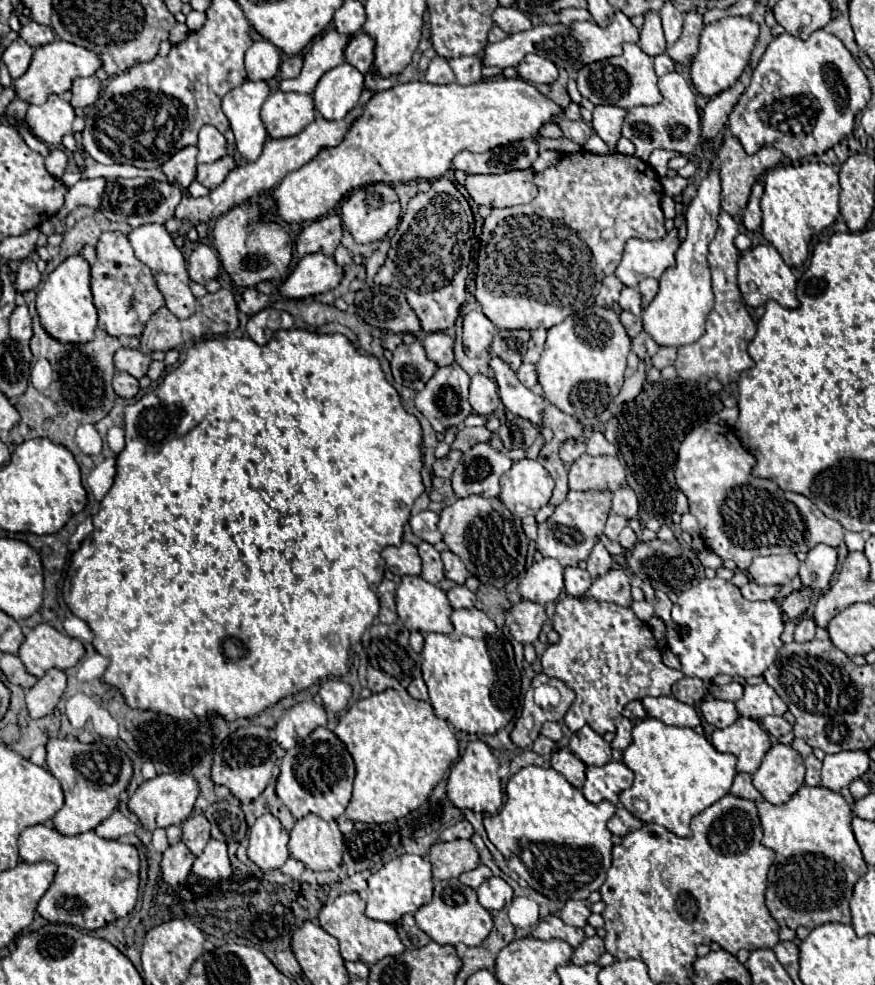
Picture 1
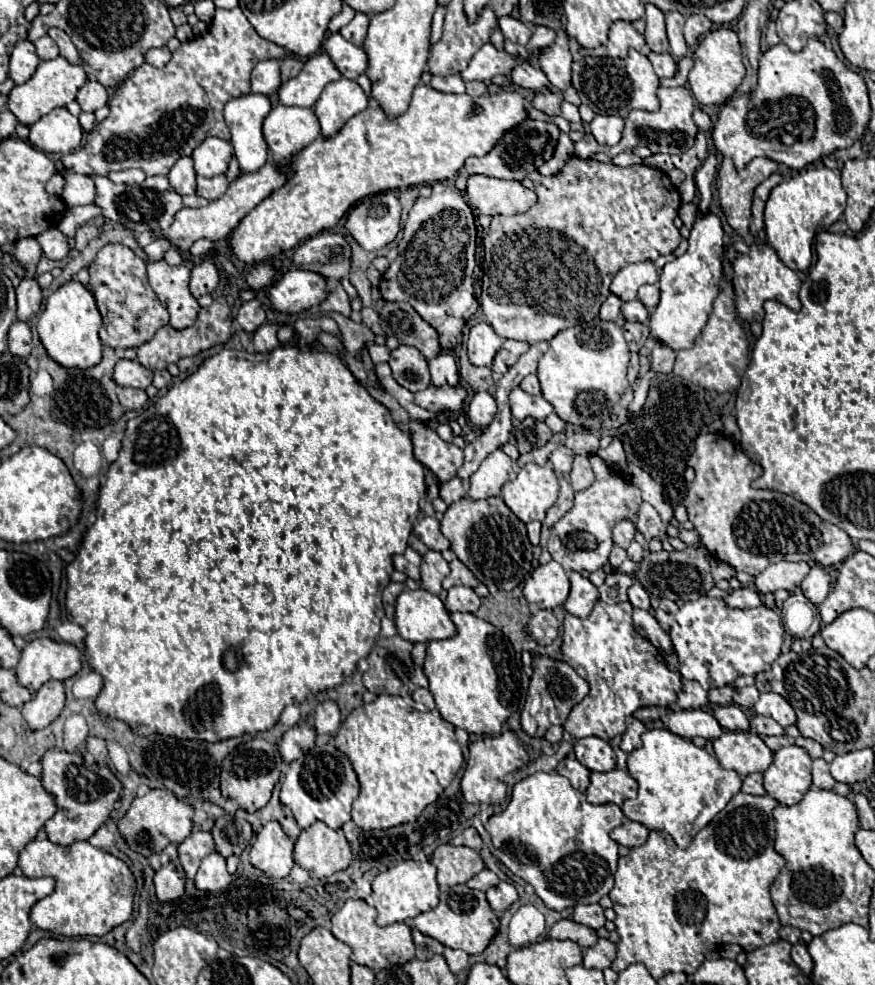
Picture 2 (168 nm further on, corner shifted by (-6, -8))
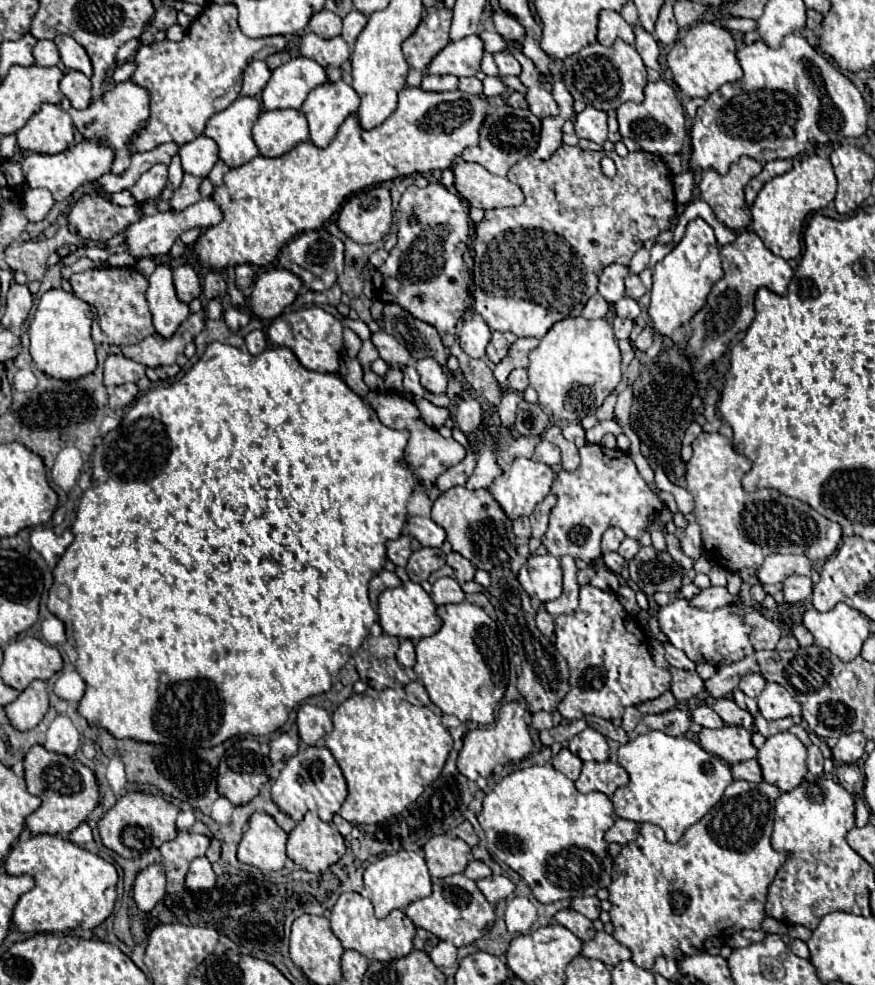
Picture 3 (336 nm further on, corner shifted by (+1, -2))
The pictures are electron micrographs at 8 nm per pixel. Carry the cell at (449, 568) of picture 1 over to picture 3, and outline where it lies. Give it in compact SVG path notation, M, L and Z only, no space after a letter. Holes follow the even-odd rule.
M457 552L447 554L447 564L455 570L455 578L457 578L461 584L473 580L475 568L473 568L473 564L471 564L469 560L465 560L461 554L457 554Z

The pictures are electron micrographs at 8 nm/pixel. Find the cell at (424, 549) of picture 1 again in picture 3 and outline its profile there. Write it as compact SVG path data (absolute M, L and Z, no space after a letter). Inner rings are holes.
M419 548L411 554L407 564L407 574L413 582L421 584L429 578L431 572L445 566L445 554L439 548Z

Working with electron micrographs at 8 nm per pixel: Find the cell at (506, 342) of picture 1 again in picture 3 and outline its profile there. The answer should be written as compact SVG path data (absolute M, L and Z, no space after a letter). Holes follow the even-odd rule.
M493 332L493 338L487 346L487 358L497 364L499 360L503 360L507 356L507 350L511 348L511 344L517 340L515 334L511 332Z

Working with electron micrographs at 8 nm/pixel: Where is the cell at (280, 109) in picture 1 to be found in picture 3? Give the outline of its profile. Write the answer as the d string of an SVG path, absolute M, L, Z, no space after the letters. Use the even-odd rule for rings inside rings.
M287 108L287 110L263 110L253 126L253 140L255 140L261 156L275 158L275 156L289 152L299 142L307 142L309 140L309 126L299 110L291 110L291 108Z

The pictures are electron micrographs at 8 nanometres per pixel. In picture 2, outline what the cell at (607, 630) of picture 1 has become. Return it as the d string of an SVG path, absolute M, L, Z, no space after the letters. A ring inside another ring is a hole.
M598 600L594 604L592 614L582 620L576 616L566 614L564 618L564 634L562 634L562 658L590 684L588 696L576 704L570 716L564 722L564 730L568 730L574 738L584 736L598 736L610 740L626 730L626 718L632 716L644 704L648 706L674 706L678 692L682 690L682 676L666 668L666 664L658 656L658 648L654 648L646 638L642 638L632 622L632 604L618 602L606 604Z

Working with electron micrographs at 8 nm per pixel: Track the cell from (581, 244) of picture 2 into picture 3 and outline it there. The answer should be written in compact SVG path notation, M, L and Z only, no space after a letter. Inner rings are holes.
M559 146L557 152L549 158L549 160L535 160L533 156L523 158L521 162L517 162L507 178L515 184L521 186L523 194L525 194L525 202L521 206L515 208L503 208L503 210L485 210L485 218L477 224L475 230L475 268L473 268L473 282L475 282L475 290L473 290L473 298L475 304L473 308L483 316L483 320L487 322L487 326L491 330L499 330L499 332L513 332L519 338L525 336L533 336L533 338L543 338L549 328L565 318L571 316L579 316L583 312L583 306L587 304L587 300L597 292L597 282L599 282L599 274L603 272L605 266L609 266L613 260L625 260L625 264L629 264L629 260L633 258L633 254L645 244L645 240L653 240L657 238L661 232L671 228L669 218L675 214L675 196L673 196L673 182L671 182L671 174L667 174L667 168L663 164L663 160L655 154L649 152L629 152L625 158L621 158L615 152L591 152L591 150L581 150L579 146ZM609 156L613 158L615 166L617 166L617 174L613 178L607 178L601 172L601 158Z

